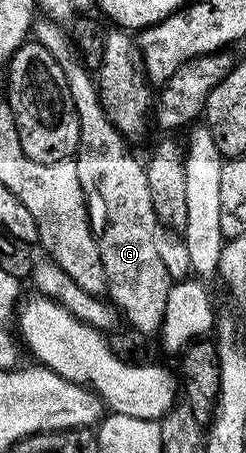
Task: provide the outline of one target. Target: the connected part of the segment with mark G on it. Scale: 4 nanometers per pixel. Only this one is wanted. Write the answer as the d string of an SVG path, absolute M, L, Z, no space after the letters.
M35 19L33 39L60 62L72 102L78 111L80 138L73 157L76 174L80 174L80 188L84 190L90 229L96 238L100 262L106 275L106 292L109 299L142 336L159 331L168 306L171 279L160 258L160 225L156 206L152 206L152 190L148 190L148 174L143 161L130 153L131 145L120 135L116 126L104 114L98 97L98 86L92 72L76 55L67 33L61 32L59 21Z

